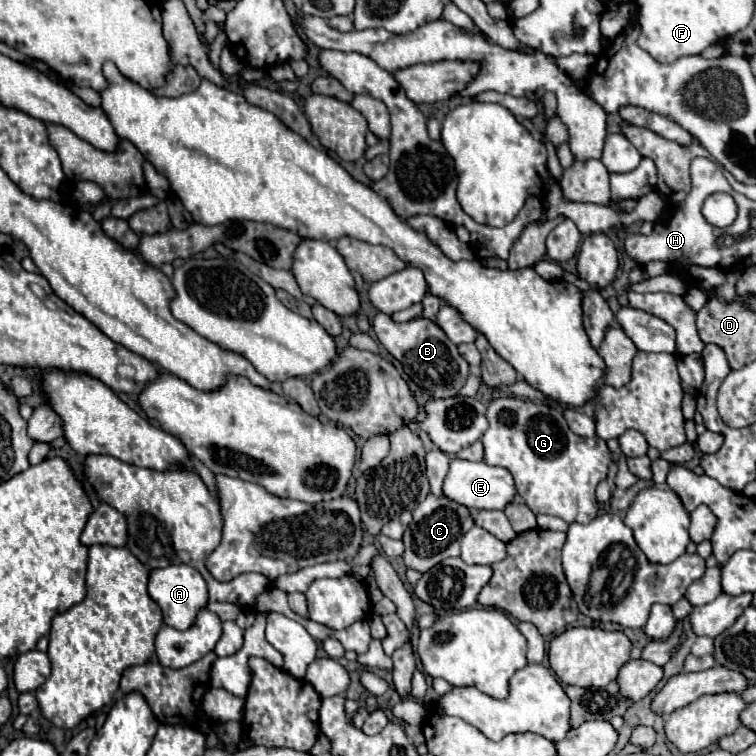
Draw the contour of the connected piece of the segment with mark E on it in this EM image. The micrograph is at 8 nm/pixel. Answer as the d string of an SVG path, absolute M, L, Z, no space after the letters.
M452 458L450 470L442 484L442 492L446 498L474 510L504 510L504 506L512 502L516 488L514 488L514 478L506 468L488 466L486 462L470 462L470 460Z

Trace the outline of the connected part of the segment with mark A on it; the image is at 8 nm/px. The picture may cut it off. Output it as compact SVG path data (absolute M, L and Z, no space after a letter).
M174 564L174 566L152 570L150 580L148 580L148 594L160 606L164 614L164 624L178 630L190 628L196 620L198 610L202 610L208 602L208 588L206 588L204 578L200 576L198 570L186 564Z

